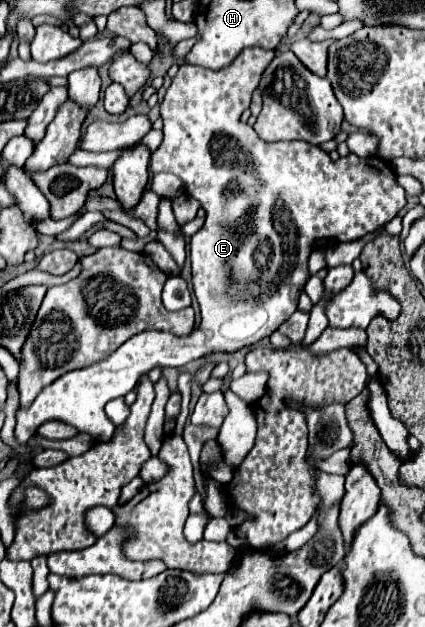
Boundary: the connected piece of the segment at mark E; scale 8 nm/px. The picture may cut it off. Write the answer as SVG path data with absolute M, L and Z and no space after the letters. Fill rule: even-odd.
M246 48L238 54L238 58L222 68L222 70L208 70L208 68L202 68L202 66L192 66L192 64L184 64L180 66L176 78L172 80L162 104L160 104L160 116L164 120L164 140L160 144L160 148L152 154L152 162L150 162L150 168L158 174L158 172L172 172L176 176L180 176L186 184L186 192L190 196L194 196L200 206L206 210L206 220L204 220L204 226L190 238L190 258L192 258L192 284L194 284L194 294L198 298L198 304L200 304L200 324L198 328L194 328L188 336L180 338L180 336L174 336L174 334L166 334L166 332L140 332L138 336L132 336L128 342L125 342L115 352L104 358L104 360L98 360L94 362L92 366L86 366L86 368L80 368L80 370L74 370L74 372L68 372L64 376L60 376L58 380L54 380L48 388L42 388L42 392L36 396L36 400L30 404L30 408L18 408L16 412L16 440L26 444L38 430L40 424L48 422L48 420L60 420L64 424L72 424L78 432L86 432L94 438L98 438L100 442L108 442L112 436L114 436L114 430L116 426L108 420L108 416L104 414L104 406L106 402L114 400L114 398L120 398L120 396L126 396L142 376L146 376L152 368L182 368L186 366L188 362L192 360L198 360L198 358L204 358L208 354L214 354L214 352L224 352L224 354L232 354L232 352L238 352L240 348L244 346L252 346L256 342L260 342L262 338L268 338L272 332L278 330L280 324L284 324L292 314L294 310L298 308L298 296L304 288L304 284L308 282L310 278L310 272L308 272L308 258L312 254L312 250L320 244L326 244L326 242L354 242L354 240L360 240L364 238L366 234L372 234L372 232L378 232L380 228L384 228L384 224L388 224L396 214L398 210L406 204L406 194L404 194L404 188L400 188L396 184L396 176L394 172L386 166L384 172L380 172L378 168L370 166L368 164L368 158L360 158L356 154L348 154L346 158L340 158L338 162L332 162L330 160L330 154L324 152L322 148L318 146L312 146L312 144L304 144L304 142L262 142L254 128L250 124L244 124L240 122L240 116L242 112L250 106L250 98L252 98L252 92L256 90L256 86L260 84L260 78L266 70L266 66L270 66L272 58L276 54L272 50L262 50L262 48Z

